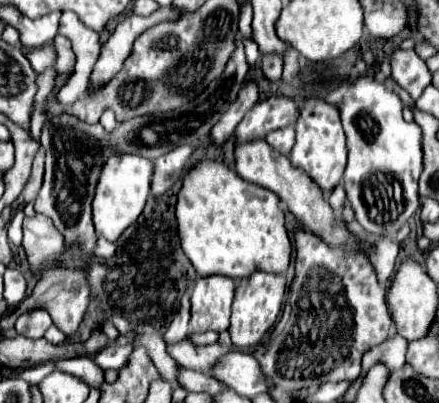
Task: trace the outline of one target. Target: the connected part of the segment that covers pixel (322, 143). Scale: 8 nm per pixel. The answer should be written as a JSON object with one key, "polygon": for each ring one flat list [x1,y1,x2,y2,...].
{"polygon":[[320,100,304,102,300,106,300,118,294,128,296,128,296,144,290,152,292,164,302,168,320,186,320,190,324,190,324,194,332,192,342,178,342,172,346,168,346,158,348,158,346,136,344,136,336,106]]}

